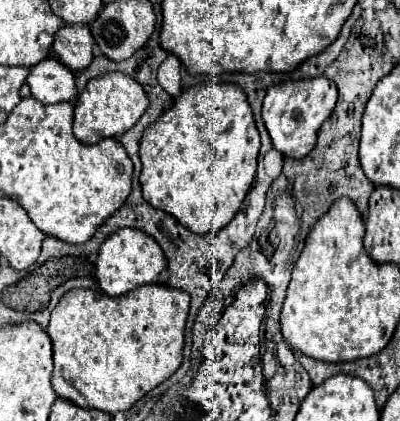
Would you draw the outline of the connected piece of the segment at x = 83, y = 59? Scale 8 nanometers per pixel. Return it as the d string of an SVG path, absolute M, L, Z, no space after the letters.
M62 25L54 37L52 49L66 69L80 73L94 59L94 39L88 25Z

